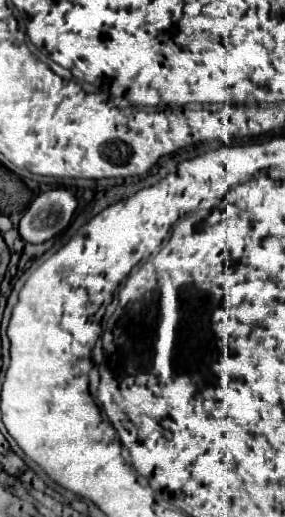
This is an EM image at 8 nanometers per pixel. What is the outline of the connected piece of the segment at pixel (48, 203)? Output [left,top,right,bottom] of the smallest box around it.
[19,188,77,244]

